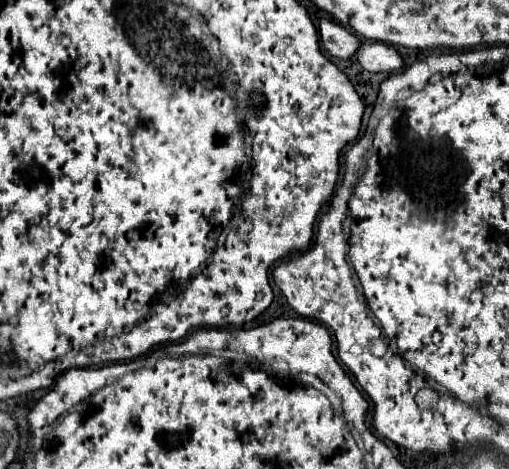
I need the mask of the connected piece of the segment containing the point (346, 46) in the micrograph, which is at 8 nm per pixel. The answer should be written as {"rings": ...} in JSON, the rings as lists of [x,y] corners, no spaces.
{"rings":[[[321,19],[319,35],[325,51],[337,59],[351,59],[359,51],[359,39],[335,21]]]}

